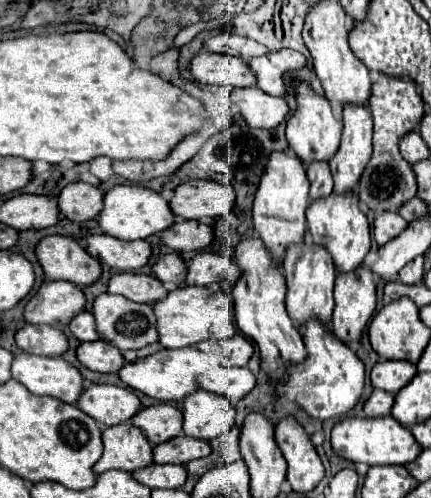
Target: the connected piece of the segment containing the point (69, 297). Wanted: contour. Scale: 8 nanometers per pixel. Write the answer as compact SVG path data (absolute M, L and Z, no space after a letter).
M46 280L24 306L24 318L30 324L64 328L72 316L76 316L76 312L84 310L84 302L86 298L76 284L64 280Z

